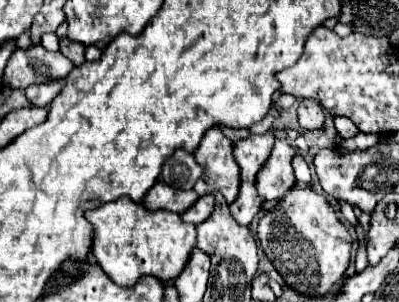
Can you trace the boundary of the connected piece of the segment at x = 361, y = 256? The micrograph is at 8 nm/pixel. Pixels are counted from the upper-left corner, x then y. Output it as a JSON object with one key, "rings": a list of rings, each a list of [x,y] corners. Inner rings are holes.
{"rings":[[[358,225],[356,231],[358,231],[358,239],[360,239],[360,247],[358,247],[358,255],[356,255],[356,271],[364,271],[366,265],[368,265],[368,259],[366,259],[366,249],[364,249],[364,235],[362,235],[362,227]]]}

